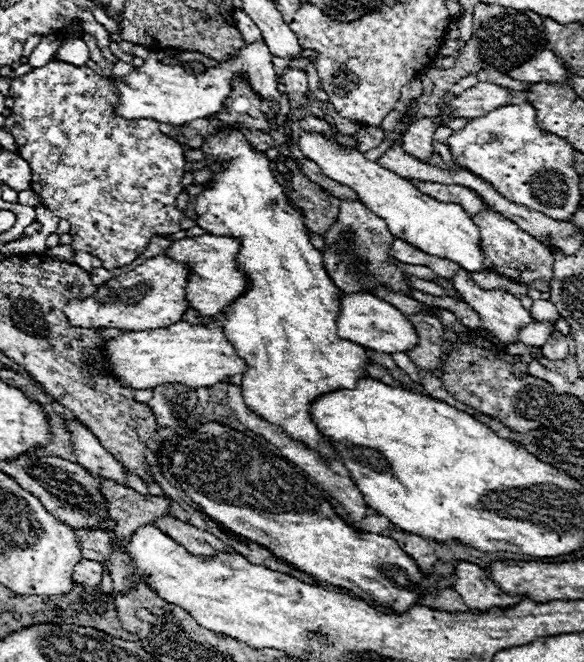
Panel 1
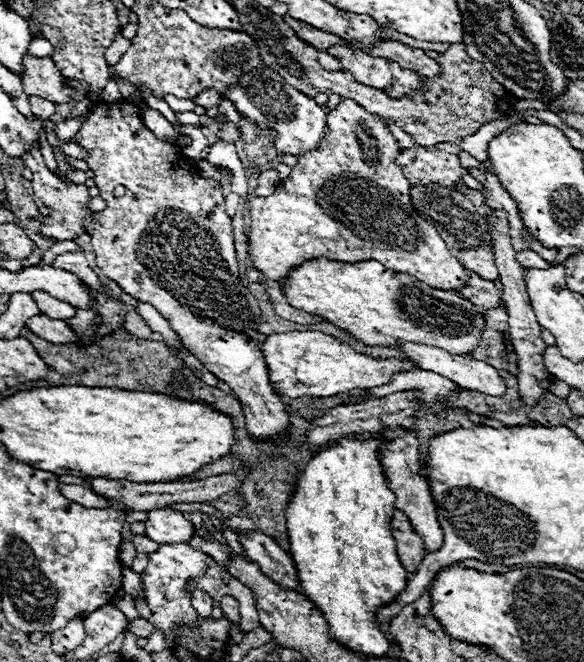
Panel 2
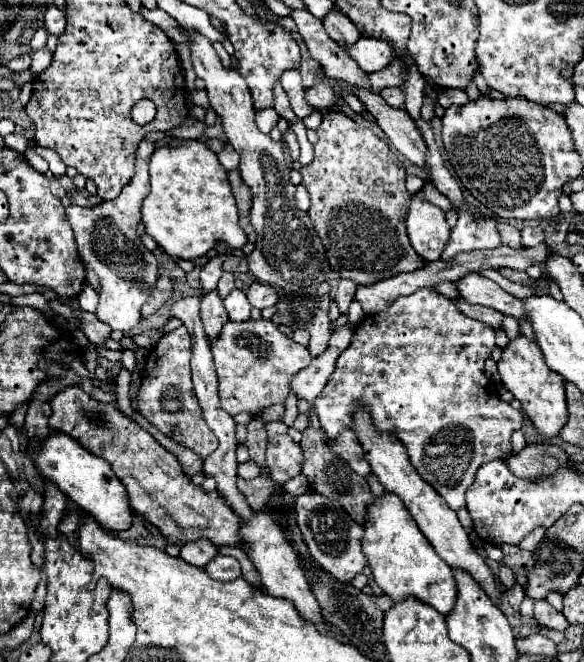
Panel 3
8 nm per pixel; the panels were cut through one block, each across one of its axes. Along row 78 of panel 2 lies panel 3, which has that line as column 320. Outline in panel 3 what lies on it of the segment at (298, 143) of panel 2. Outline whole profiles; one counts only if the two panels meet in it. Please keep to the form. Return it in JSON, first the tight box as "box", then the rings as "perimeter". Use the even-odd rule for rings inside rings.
{"box":[180,28,330,292],"perimeter":[[[180,28],[182,34],[188,38],[190,42],[190,54],[192,54],[192,64],[196,70],[196,76],[204,80],[206,84],[206,92],[210,106],[222,120],[222,130],[228,138],[228,142],[234,146],[234,150],[240,154],[240,176],[242,182],[252,190],[252,208],[250,208],[250,222],[258,234],[256,238],[256,246],[254,252],[248,256],[248,268],[250,272],[256,276],[256,280],[260,282],[272,282],[282,286],[286,292],[298,292],[298,288],[308,288],[312,284],[320,284],[326,280],[330,264],[324,252],[324,246],[320,242],[320,238],[316,236],[314,224],[310,220],[310,216],[306,212],[302,212],[300,208],[296,208],[294,202],[294,192],[296,186],[290,182],[290,166],[286,166],[286,156],[284,156],[284,136],[276,142],[272,140],[268,134],[262,134],[256,128],[254,116],[256,110],[252,106],[252,96],[250,96],[250,88],[246,84],[246,80],[232,68],[224,68],[216,50],[212,48],[212,42],[204,36],[200,36],[200,32],[192,32],[186,28]]]}

